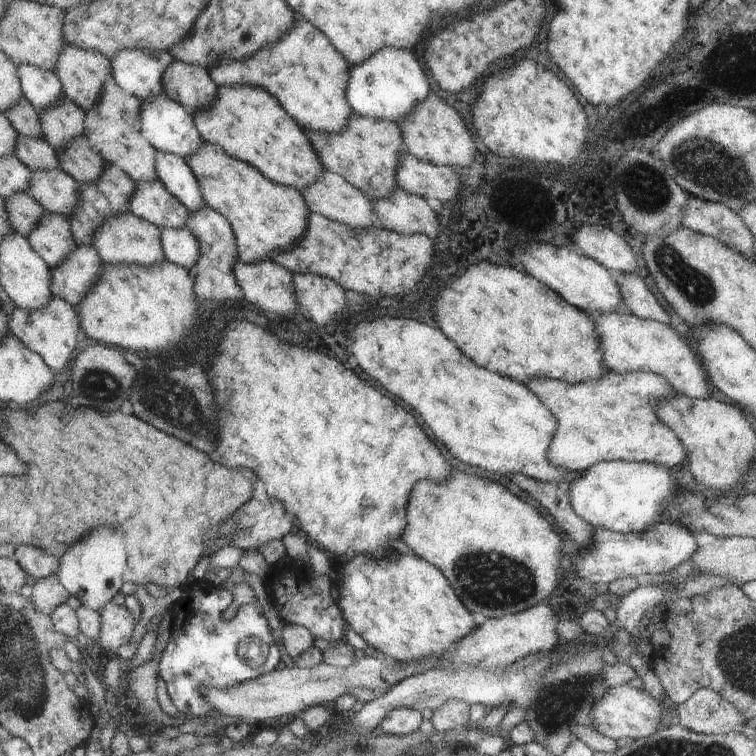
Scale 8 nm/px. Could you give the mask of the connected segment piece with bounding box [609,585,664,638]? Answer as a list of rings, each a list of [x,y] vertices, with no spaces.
[[[653,585],[638,586],[634,591],[618,600],[615,620],[609,622],[609,633],[613,636],[619,630],[639,632],[637,625],[641,617],[650,614],[661,604],[664,592]]]

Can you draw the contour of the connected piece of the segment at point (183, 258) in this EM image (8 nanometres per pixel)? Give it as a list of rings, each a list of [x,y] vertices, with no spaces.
[[[159,227],[161,244],[167,260],[190,269],[197,264],[202,249],[196,241],[196,236],[187,228],[174,229]]]

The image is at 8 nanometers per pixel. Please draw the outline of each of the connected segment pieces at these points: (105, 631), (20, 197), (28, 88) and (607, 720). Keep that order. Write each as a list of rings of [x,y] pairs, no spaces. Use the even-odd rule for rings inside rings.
[[[111,602],[107,607],[101,609],[99,614],[102,618],[102,627],[98,648],[115,651],[116,648],[131,640],[137,622],[133,620],[133,616],[129,614],[125,605]]]
[[[25,191],[15,193],[5,200],[12,230],[25,237],[37,226],[38,221],[49,212]]]
[[[29,64],[16,67],[19,69],[25,98],[29,99],[39,112],[65,100],[61,81],[55,71]]]
[[[627,684],[602,689],[600,699],[592,704],[590,710],[591,727],[601,735],[617,740],[618,738],[639,739],[654,733],[662,717],[660,702],[644,691],[629,687]]]

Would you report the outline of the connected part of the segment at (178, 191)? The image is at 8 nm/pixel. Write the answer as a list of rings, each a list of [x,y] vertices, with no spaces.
[[[158,151],[156,171],[158,179],[190,210],[198,211],[206,204],[201,185],[183,157]]]

